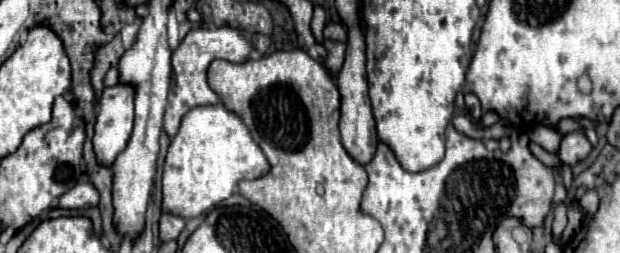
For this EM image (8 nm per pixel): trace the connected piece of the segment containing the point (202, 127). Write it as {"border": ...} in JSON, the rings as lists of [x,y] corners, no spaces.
{"border":[[[223,105],[193,107],[181,119],[179,133],[173,137],[163,165],[163,205],[161,209],[183,219],[199,217],[223,199],[231,197],[237,183],[257,179],[269,171],[269,163],[249,135],[241,119]]]}

